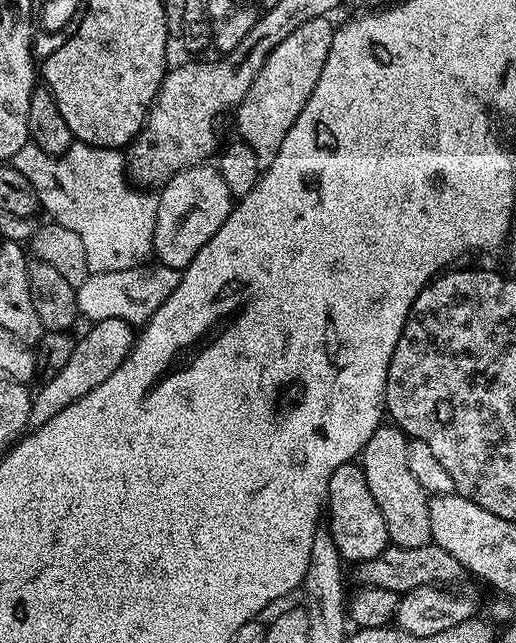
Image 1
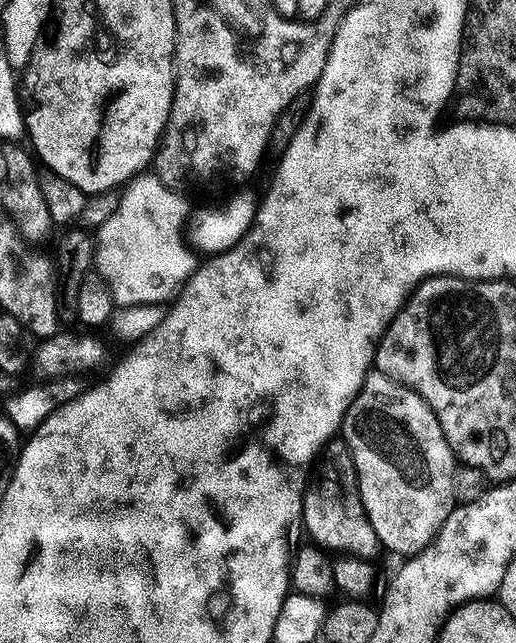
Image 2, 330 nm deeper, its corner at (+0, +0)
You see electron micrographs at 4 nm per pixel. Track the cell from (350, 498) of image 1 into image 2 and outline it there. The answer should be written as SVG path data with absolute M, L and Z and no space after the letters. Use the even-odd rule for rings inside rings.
M343 438L328 441L311 473L308 487L304 490L302 528L312 535L313 545L329 553L357 560L372 560L381 555L380 539L378 534L374 534L374 526L370 526L370 518L362 506L354 458Z

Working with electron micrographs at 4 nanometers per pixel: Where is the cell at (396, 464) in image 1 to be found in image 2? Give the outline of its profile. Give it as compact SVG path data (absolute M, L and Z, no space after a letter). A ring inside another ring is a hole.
M372 370L346 410L342 438L354 458L362 506L370 518L370 526L374 526L374 534L378 534L381 549L389 548L400 558L417 556L433 540L457 503L454 474L458 461L450 442L446 442L446 434L442 434L434 410L414 390Z

